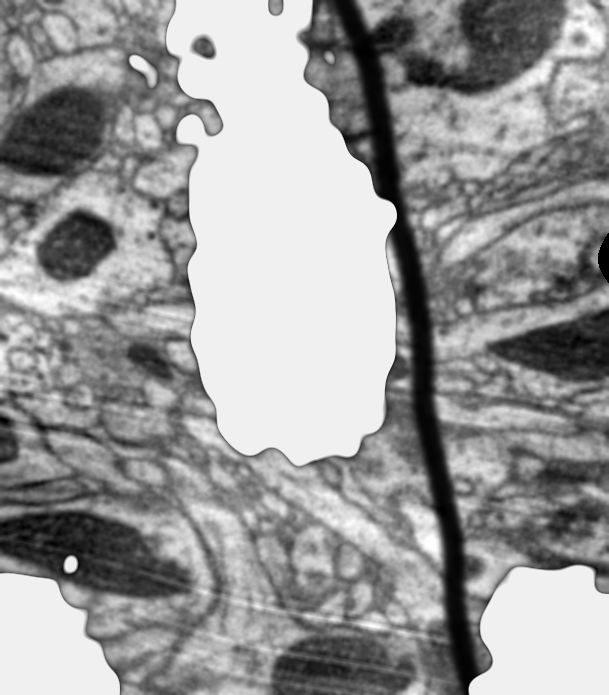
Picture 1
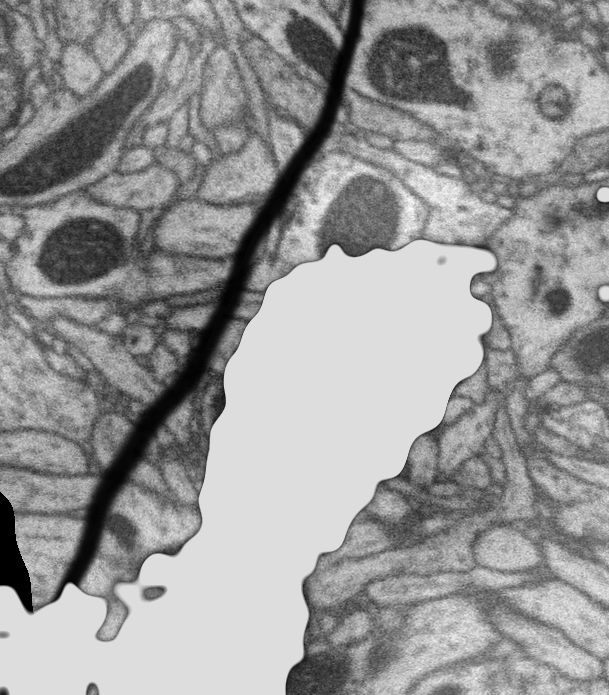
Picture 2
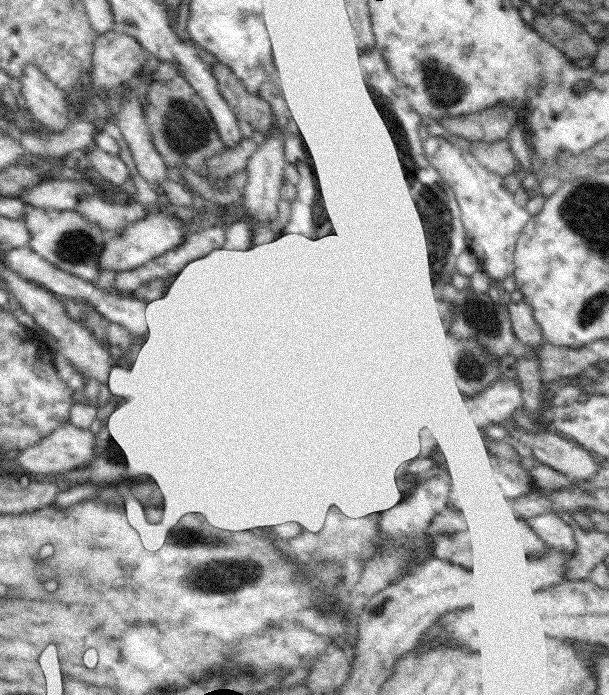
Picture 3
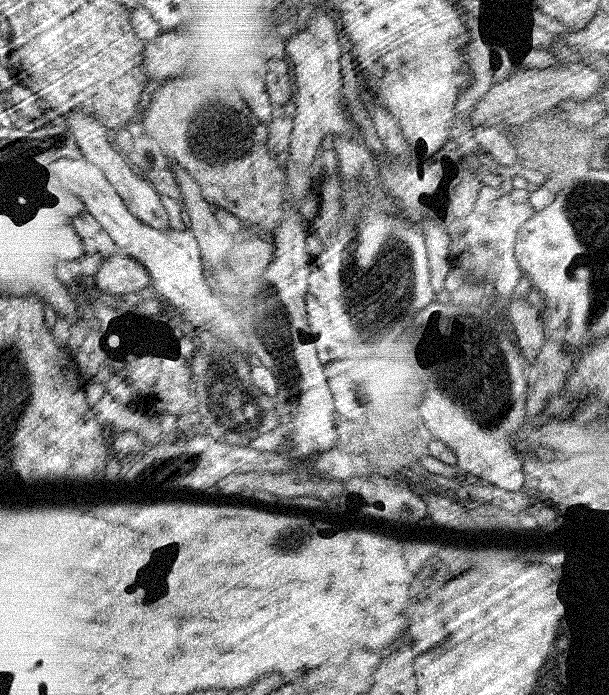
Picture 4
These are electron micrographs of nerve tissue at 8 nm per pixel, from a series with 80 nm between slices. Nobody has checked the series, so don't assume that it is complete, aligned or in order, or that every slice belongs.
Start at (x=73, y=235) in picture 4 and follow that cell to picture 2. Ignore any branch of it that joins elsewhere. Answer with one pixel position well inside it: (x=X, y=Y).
(x=10, y=226)

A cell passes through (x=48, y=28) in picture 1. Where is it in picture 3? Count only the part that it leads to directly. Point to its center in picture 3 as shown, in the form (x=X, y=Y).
(x=48, y=105)

